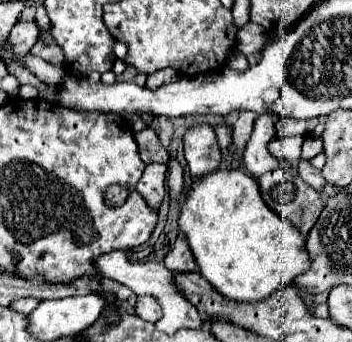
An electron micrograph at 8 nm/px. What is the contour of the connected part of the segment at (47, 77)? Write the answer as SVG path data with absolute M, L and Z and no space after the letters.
M30 53L22 59L22 63L40 79L40 81L44 81L44 83L48 83L48 85L62 85L64 83L64 69L62 67L56 67L56 65L50 65L50 63L46 63L46 61L42 61L40 57L32 57Z

